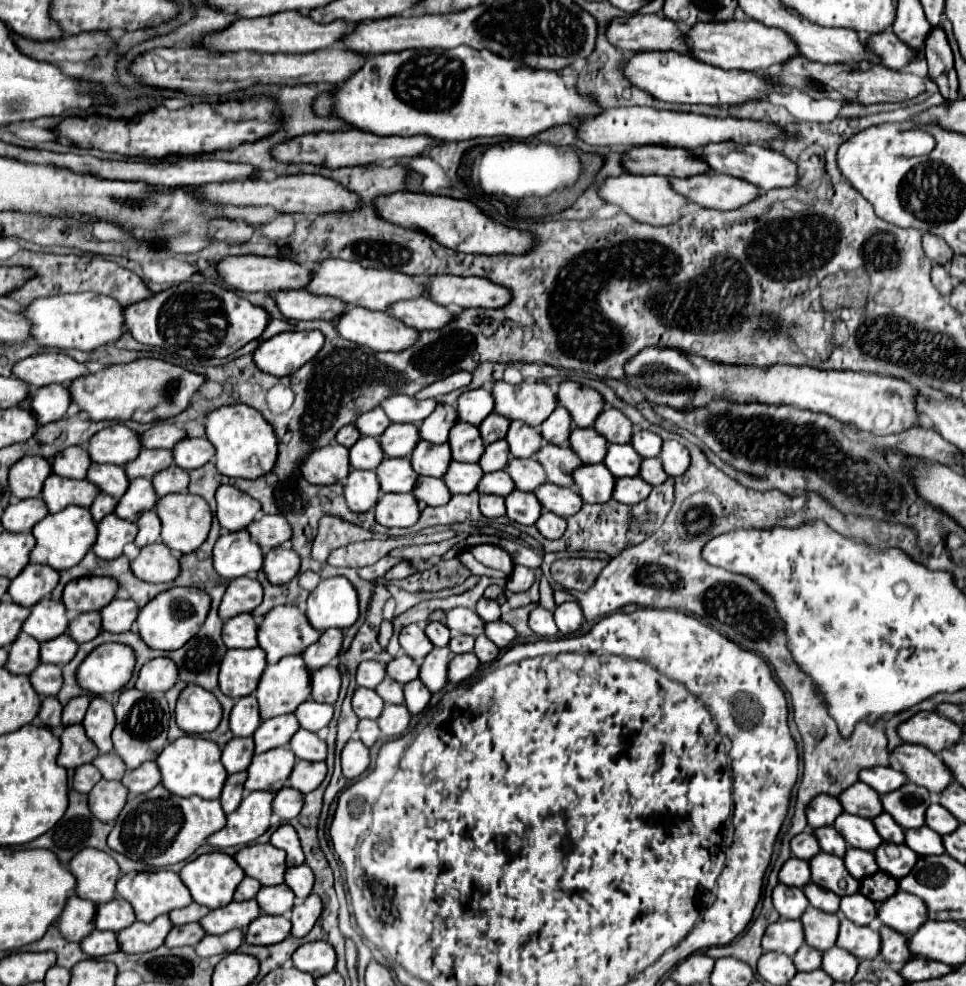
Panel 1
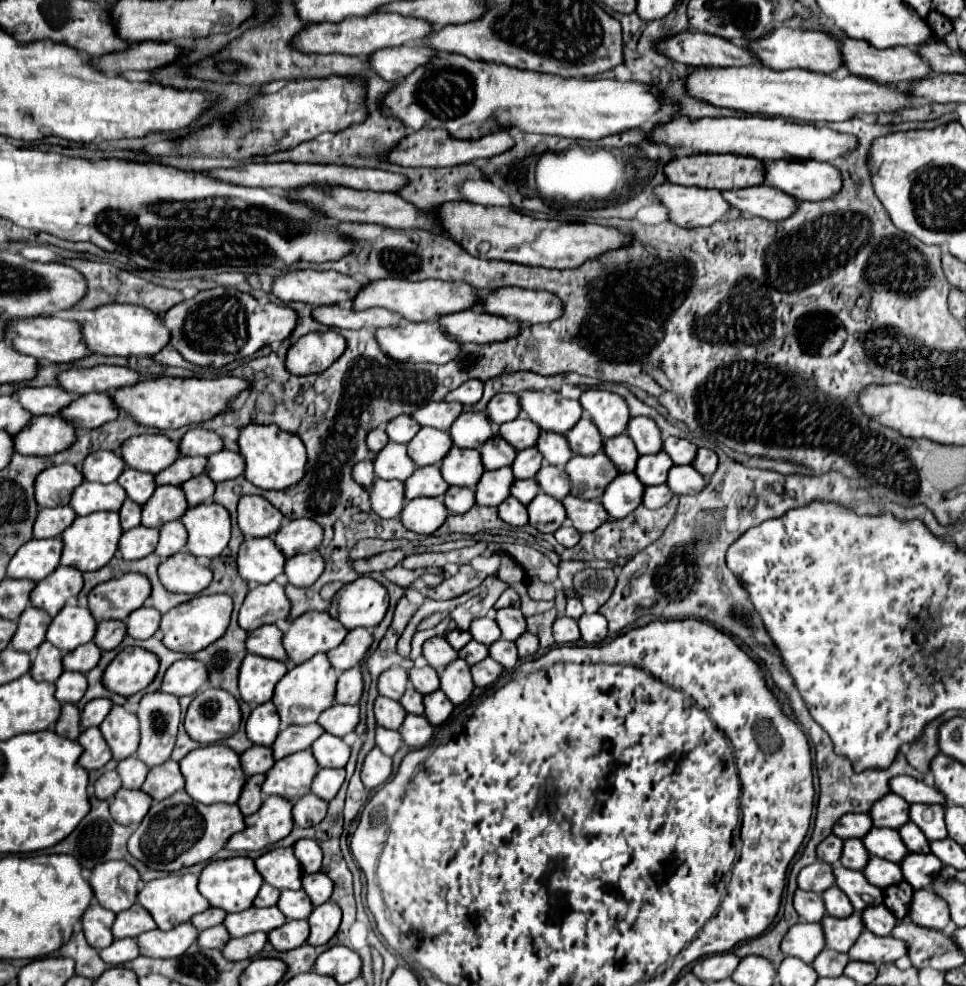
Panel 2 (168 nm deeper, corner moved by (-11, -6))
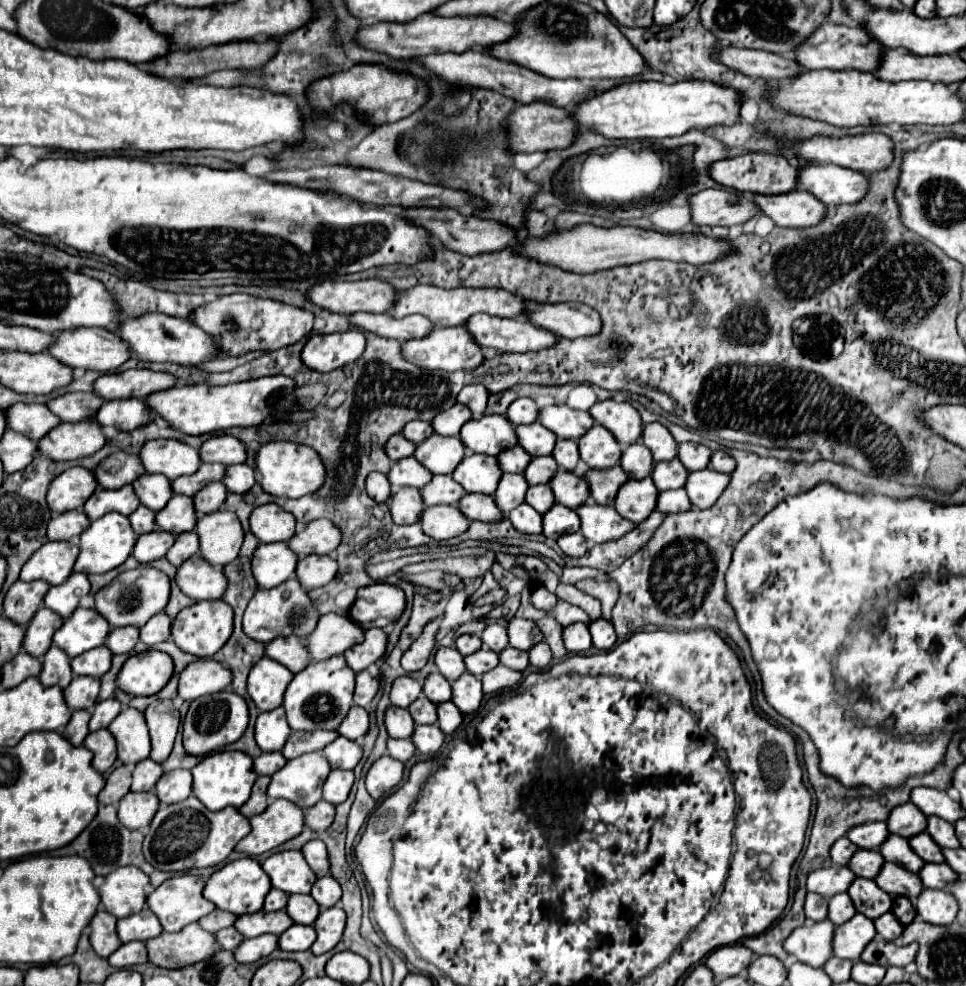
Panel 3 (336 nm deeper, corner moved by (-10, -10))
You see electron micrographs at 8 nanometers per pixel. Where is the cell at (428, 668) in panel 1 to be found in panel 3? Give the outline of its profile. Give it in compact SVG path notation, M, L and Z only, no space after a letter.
M465 672L459 676L459 680L453 684L453 704L463 712L471 714L475 712L483 702L483 690L481 680L473 674Z

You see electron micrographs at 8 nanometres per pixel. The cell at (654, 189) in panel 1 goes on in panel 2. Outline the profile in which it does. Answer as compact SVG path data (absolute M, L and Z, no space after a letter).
M660 184L652 194L664 208L668 208L670 222L680 228L710 226L728 210L728 202L718 190Z

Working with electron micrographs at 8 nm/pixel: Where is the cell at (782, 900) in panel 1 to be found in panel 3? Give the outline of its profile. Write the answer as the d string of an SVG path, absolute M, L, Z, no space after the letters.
M807 894L805 900L805 916L811 922L821 922L827 918L827 898L819 894Z

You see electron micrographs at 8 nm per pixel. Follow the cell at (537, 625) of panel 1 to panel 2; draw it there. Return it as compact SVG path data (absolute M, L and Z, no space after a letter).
M562 616L558 618L554 624L552 624L552 632L554 632L554 640L556 644L568 644L568 642L576 642L580 638L580 630L578 630L578 624L576 620L568 618L568 616Z

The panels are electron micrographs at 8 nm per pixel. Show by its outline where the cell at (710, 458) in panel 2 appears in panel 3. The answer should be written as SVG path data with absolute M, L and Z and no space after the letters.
M719 450L719 452L713 452L709 466L711 466L713 470L717 470L717 472L727 472L727 474L731 474L731 472L735 470L735 460L733 460L727 452Z

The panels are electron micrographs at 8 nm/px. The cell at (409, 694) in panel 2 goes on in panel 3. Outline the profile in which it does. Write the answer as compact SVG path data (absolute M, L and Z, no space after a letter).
M419 696L419 700L415 700L409 706L409 712L415 720L415 724L435 724L437 722L437 706L427 700L427 696Z

